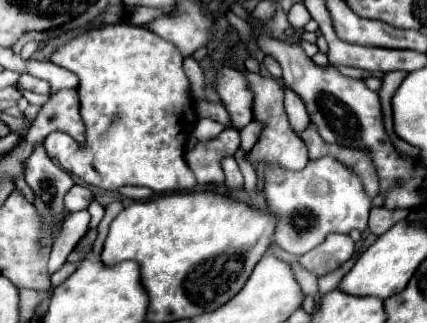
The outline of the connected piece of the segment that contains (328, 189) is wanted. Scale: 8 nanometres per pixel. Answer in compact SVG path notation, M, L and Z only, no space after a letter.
M321 157L317 161L309 161L301 171L285 171L281 167L265 167L265 203L267 209L277 217L275 227L275 243L293 255L305 255L315 249L329 233L349 233L351 229L363 231L367 227L369 209L372 209L372 198L365 195L359 177L349 171L345 165L333 157Z

